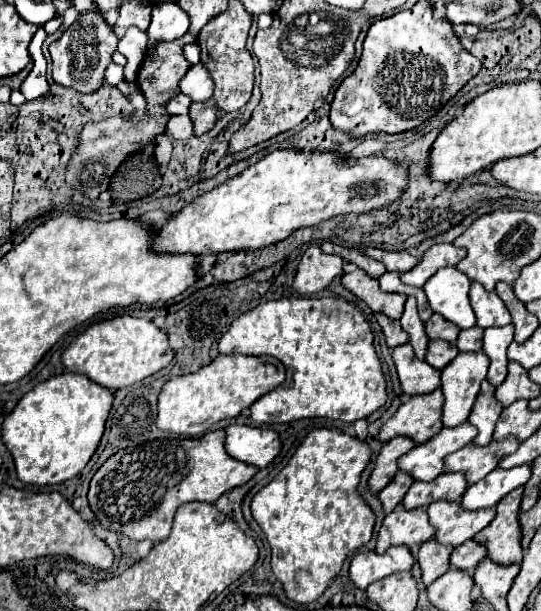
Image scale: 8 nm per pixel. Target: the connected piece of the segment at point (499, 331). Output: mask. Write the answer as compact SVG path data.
M514 325L484 329L482 351L490 359L490 367L488 367L488 377L486 379L494 387L498 387L504 381L504 377L506 377L506 365L508 365L506 349L512 343L512 339L514 339Z

